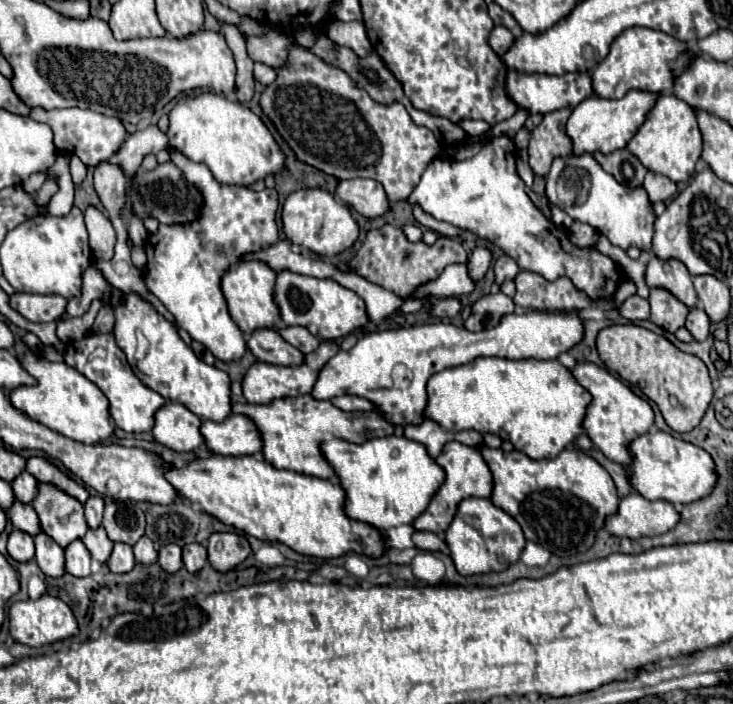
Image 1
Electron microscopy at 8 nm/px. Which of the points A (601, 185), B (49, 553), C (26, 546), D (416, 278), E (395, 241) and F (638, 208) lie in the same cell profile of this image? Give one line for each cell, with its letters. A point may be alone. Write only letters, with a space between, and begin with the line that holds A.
A F
B
C
D E

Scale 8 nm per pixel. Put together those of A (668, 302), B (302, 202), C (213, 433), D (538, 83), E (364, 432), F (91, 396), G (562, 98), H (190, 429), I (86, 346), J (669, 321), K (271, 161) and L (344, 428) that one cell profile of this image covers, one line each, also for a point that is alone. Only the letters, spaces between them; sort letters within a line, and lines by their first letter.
A J
B
C
D G
E L
F
H
I
K

